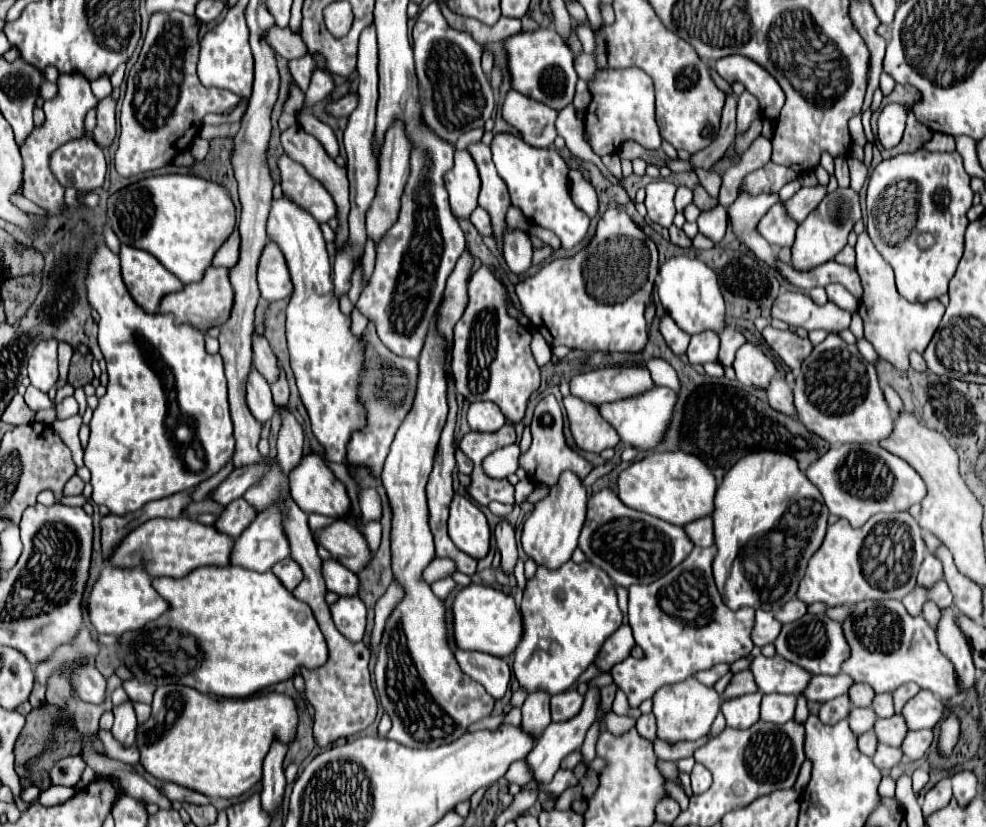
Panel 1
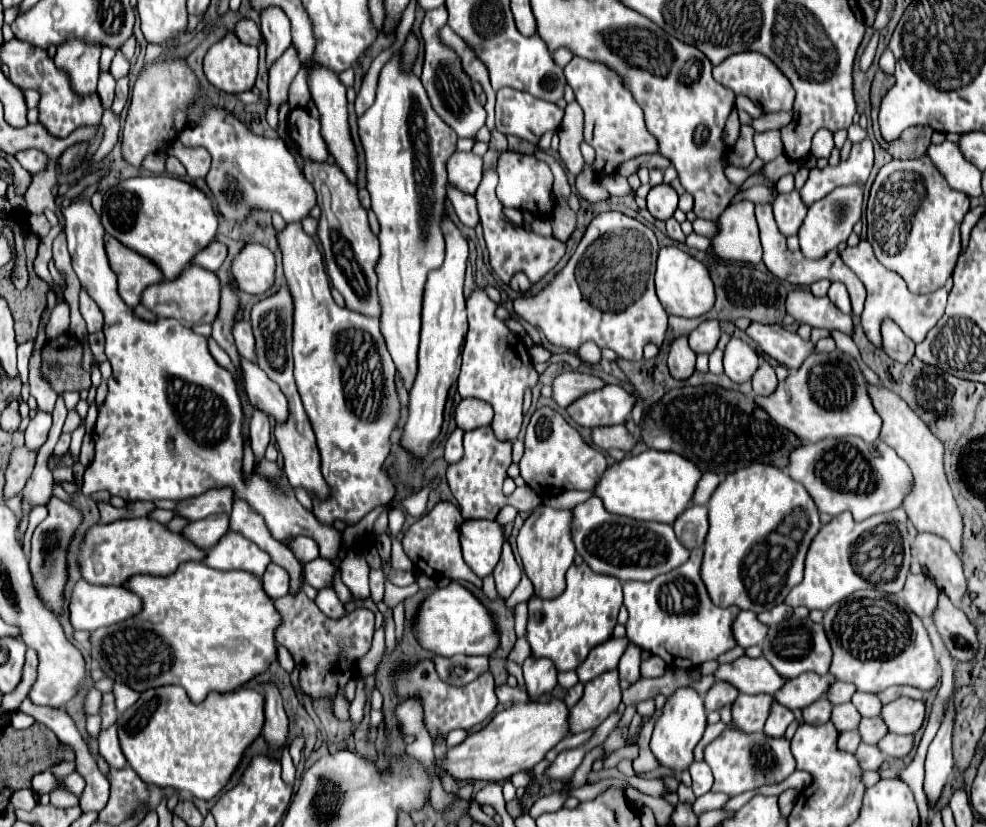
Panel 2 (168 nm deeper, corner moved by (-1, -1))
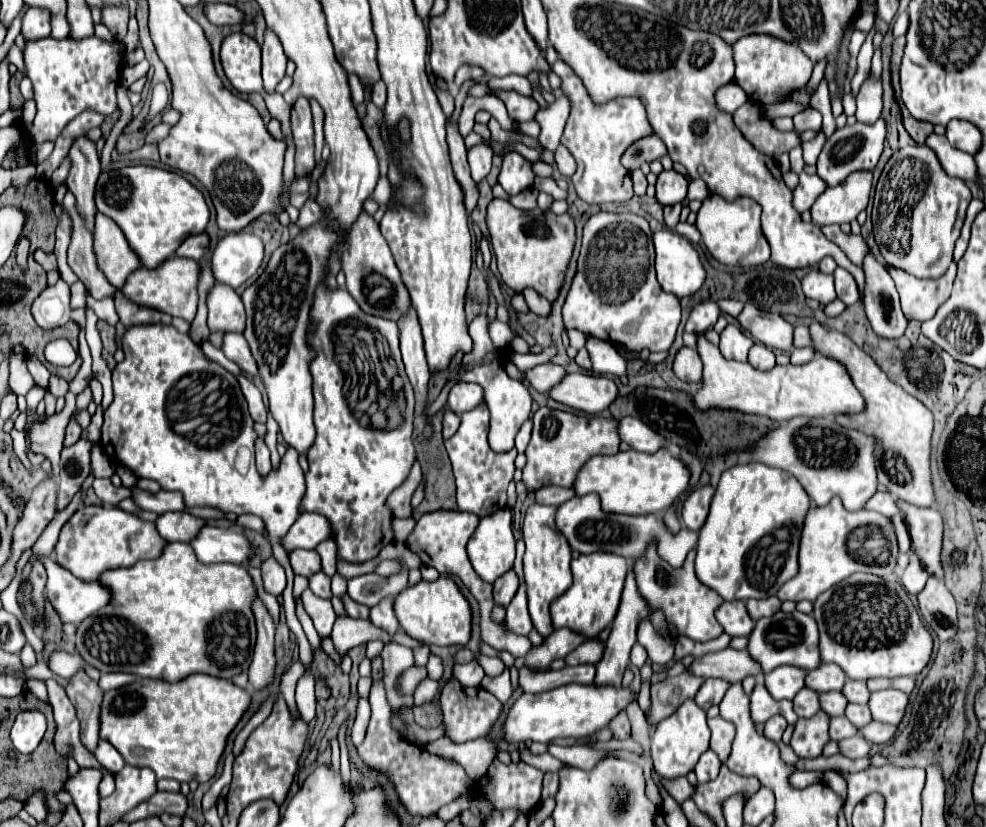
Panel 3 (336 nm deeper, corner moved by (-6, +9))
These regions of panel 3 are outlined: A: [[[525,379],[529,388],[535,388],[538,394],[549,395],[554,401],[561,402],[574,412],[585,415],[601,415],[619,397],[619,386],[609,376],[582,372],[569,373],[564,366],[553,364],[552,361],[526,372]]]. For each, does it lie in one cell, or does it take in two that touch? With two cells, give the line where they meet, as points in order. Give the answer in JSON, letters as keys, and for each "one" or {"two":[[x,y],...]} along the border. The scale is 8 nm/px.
{"A":{"two":[[569,373],[558,384],[549,394]]}}

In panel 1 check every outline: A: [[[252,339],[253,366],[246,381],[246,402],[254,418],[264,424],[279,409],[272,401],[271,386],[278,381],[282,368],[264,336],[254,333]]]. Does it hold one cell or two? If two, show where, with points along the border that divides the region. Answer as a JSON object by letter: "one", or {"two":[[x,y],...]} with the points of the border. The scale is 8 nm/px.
{"A":{"two":[[252,367],[262,376],[271,385]]}}

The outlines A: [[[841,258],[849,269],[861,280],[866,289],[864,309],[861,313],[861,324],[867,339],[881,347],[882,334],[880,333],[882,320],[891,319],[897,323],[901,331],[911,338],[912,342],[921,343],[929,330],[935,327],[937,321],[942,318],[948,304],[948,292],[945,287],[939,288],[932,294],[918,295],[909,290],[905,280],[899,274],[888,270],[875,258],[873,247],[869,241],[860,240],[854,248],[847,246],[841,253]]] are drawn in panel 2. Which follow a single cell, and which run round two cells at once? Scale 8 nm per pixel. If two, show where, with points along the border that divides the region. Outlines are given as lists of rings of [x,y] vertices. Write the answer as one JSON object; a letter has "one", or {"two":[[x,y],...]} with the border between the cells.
{"A":"one"}

